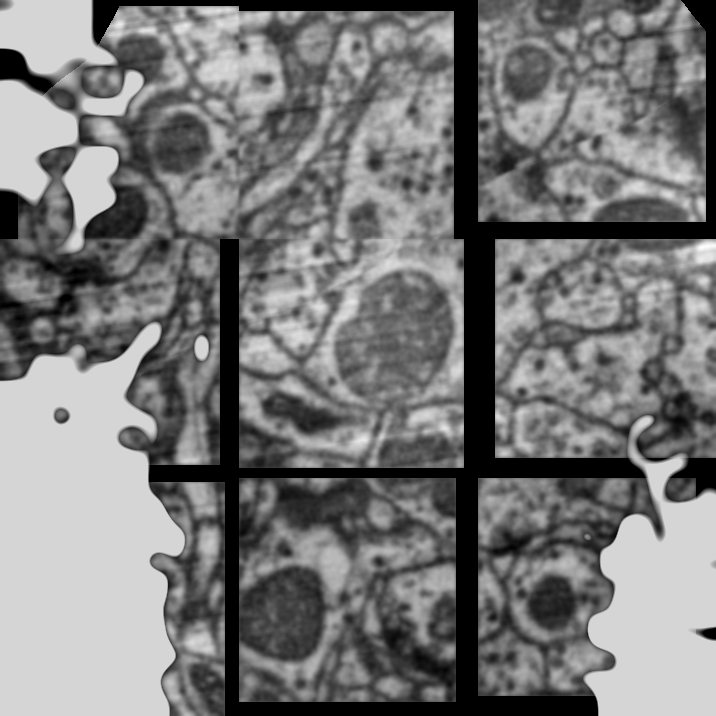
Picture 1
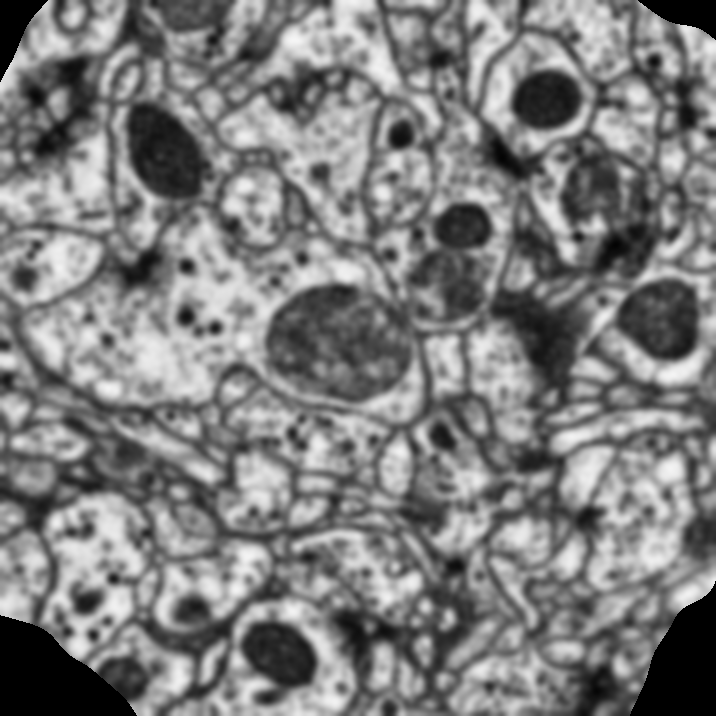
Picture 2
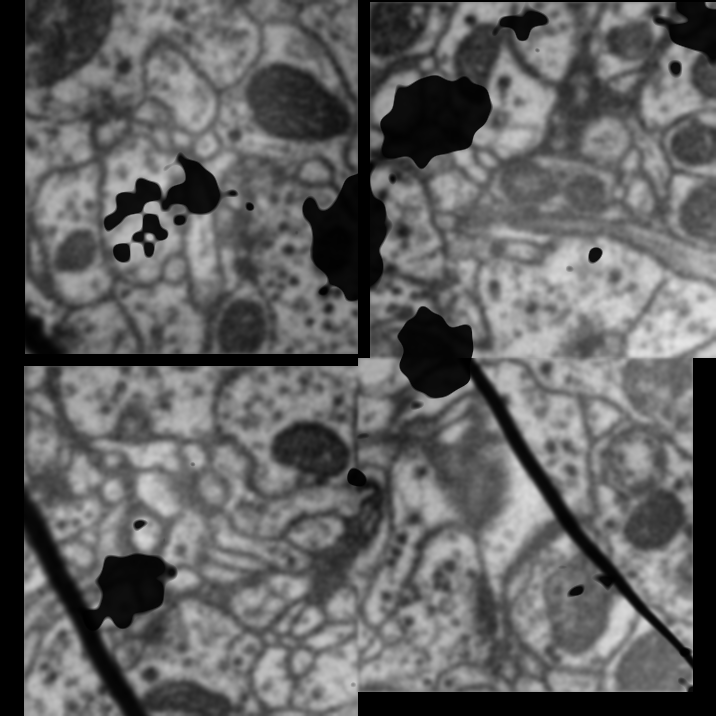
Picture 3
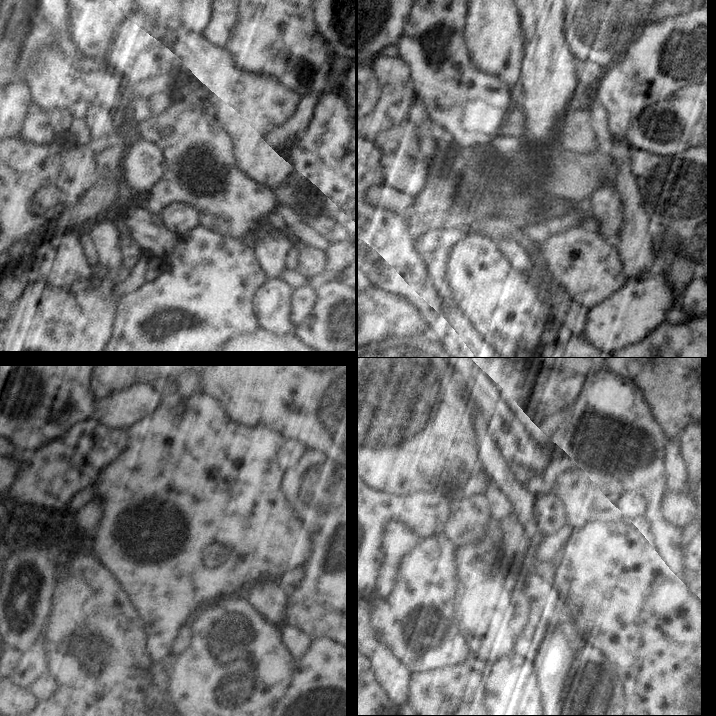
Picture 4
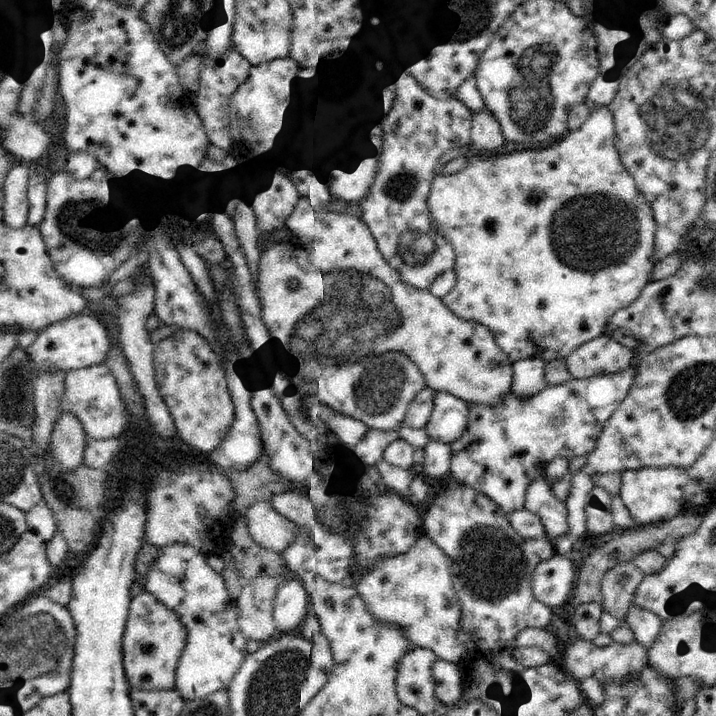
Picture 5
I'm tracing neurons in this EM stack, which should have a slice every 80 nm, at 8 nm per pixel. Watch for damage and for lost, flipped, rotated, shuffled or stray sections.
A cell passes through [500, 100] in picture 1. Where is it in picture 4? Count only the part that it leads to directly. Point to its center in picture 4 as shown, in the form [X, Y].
[634, 311]

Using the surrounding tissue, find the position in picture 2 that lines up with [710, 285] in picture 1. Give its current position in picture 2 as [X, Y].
[206, 86]

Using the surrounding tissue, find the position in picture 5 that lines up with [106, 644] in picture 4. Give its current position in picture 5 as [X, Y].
[654, 127]

